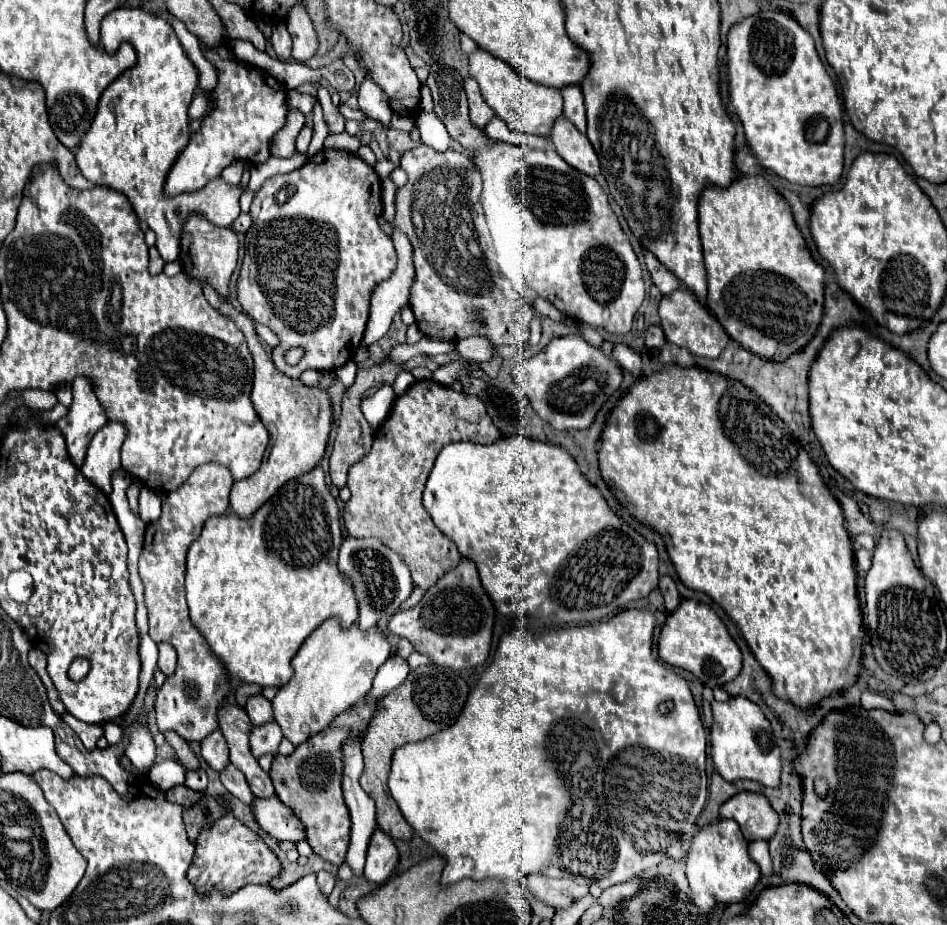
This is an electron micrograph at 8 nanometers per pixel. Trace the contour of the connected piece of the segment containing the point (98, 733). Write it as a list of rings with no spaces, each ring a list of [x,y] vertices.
[[[63,714],[61,718],[75,730],[75,734],[81,738],[81,742],[83,742],[83,746],[85,746],[87,750],[93,750],[93,748],[95,748],[95,742],[103,736],[103,726],[105,726],[105,724],[89,726],[89,724],[73,718],[71,714]]]

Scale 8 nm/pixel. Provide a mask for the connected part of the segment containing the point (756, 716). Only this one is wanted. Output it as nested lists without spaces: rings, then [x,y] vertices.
[[[743,696],[729,698],[727,702],[713,702],[711,708],[715,716],[715,724],[711,728],[711,758],[717,772],[729,782],[755,780],[763,786],[779,788],[779,746],[773,740],[771,724],[763,716],[761,708]]]

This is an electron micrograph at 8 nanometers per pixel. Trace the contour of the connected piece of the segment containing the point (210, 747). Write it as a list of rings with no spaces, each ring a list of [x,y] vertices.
[[[215,730],[201,742],[201,754],[213,770],[223,770],[229,762],[229,748],[221,730]]]

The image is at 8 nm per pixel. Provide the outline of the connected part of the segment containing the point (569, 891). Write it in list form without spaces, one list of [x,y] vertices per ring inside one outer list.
[[[531,874],[527,886],[539,900],[553,908],[567,908],[573,898],[589,894],[589,886],[579,886],[567,878],[547,878],[543,874]]]

